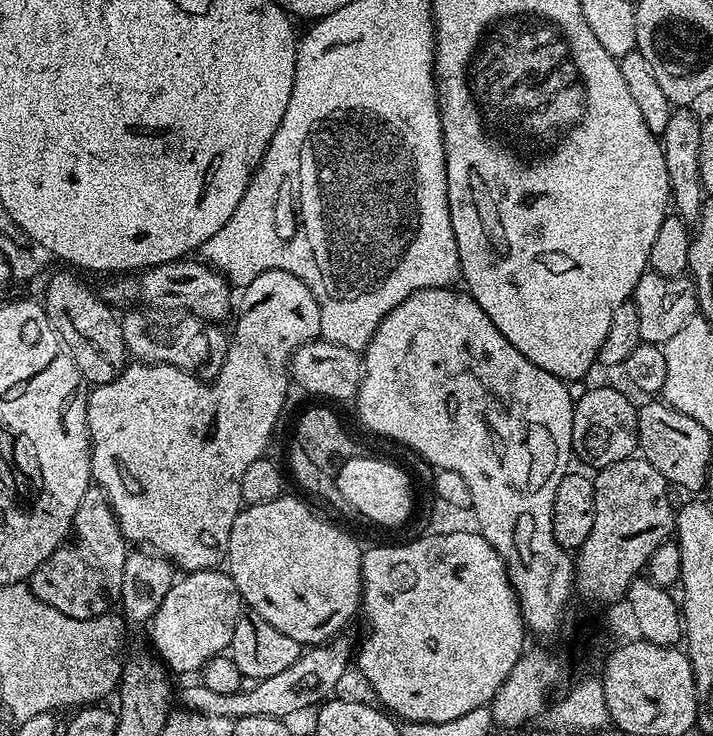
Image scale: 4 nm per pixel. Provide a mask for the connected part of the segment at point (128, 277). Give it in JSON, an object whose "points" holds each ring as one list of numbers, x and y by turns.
{"points":[[196,258,172,260,168,264,145,268,139,275,124,274,113,280,116,280,113,284,102,288,104,299,113,306,119,304,136,306,141,300,144,303,141,305,152,310,175,310,180,314,199,316,205,322,220,322,216,320,224,320,227,316,229,319,230,309,234,304,233,297,232,300,228,297,230,291,228,281,215,268,209,268,207,264]]}

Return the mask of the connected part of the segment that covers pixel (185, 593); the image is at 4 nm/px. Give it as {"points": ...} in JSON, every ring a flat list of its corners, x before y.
{"points":[[207,568,181,575,170,586,162,606,152,615,152,648,169,673,199,673,215,656,227,653,232,647,234,626,242,611,238,586,220,568]]}

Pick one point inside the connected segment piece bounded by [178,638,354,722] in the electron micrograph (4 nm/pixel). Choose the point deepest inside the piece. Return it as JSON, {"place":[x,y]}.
{"place":[320,669]}

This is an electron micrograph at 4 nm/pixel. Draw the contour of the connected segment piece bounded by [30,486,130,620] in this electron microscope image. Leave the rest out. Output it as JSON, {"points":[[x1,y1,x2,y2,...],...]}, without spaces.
{"points":[[89,487,82,502,78,502,78,514,74,514,68,539,30,577,32,593,46,602,46,606,62,610,66,618,89,620,105,615,111,609,108,607,120,599,122,574,129,551,129,545,103,490]]}

